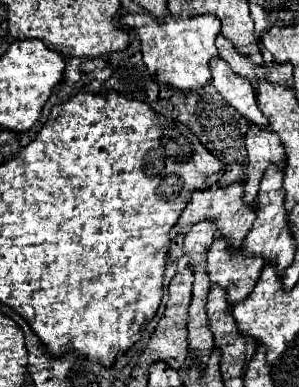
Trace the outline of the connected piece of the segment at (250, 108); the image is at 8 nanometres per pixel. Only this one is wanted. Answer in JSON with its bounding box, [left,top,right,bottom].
[211,57,267,129]

